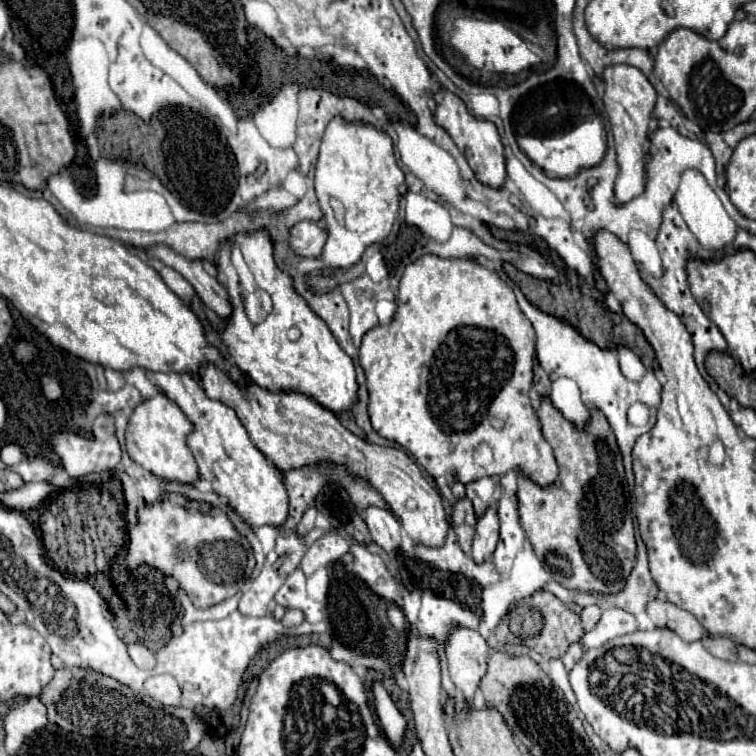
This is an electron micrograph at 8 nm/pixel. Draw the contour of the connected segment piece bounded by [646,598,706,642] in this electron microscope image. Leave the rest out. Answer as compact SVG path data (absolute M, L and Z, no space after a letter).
M654 598L648 602L646 612L652 616L656 626L668 626L686 642L696 642L706 634L702 624L690 612L674 606L672 602L660 602L658 598Z

